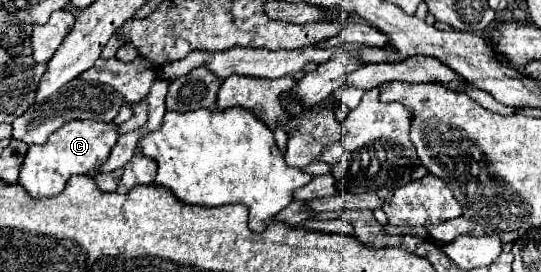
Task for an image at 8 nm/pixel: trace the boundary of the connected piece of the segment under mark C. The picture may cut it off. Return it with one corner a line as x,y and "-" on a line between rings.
73,120
53,132
45,144
31,144
19,170
19,186
23,186
31,198
55,196
65,188
65,182
73,174
89,174
95,166
107,160
119,134
115,122
97,120

